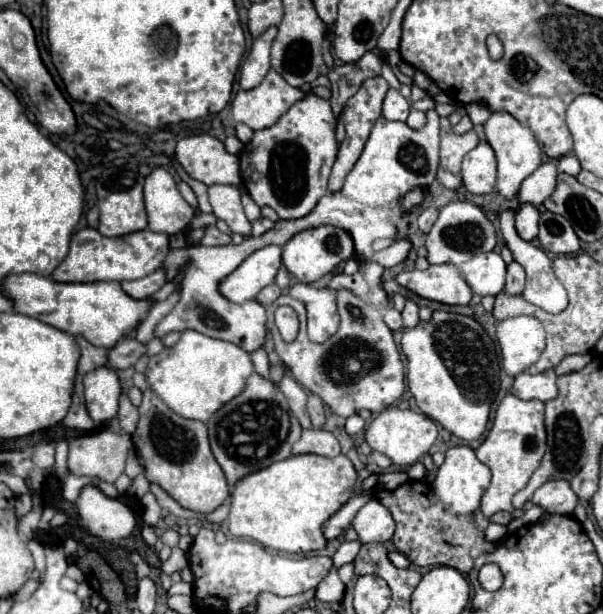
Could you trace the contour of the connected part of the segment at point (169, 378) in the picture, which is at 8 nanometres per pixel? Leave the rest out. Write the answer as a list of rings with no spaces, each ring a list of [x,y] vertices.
[[[184,331],[174,347],[150,357],[146,379],[150,389],[180,417],[208,421],[222,405],[240,395],[254,373],[250,355],[234,343],[212,339],[198,331]]]

